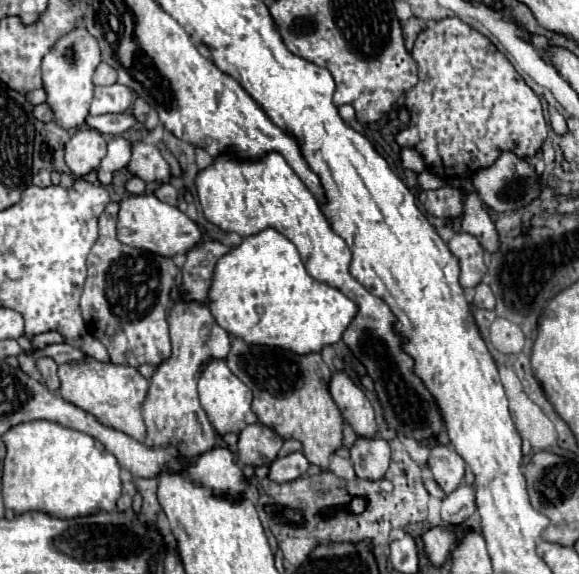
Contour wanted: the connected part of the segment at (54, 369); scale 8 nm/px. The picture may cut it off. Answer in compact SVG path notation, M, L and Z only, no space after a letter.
M42 356L42 358L36 360L36 366L38 366L38 370L40 370L40 374L42 374L44 382L46 382L46 388L52 390L52 392L56 392L56 390L60 388L60 380L58 380L58 364L56 364L52 358Z

